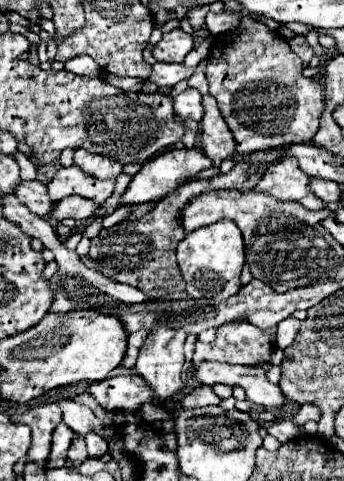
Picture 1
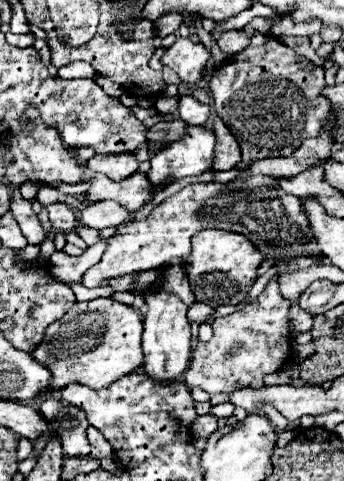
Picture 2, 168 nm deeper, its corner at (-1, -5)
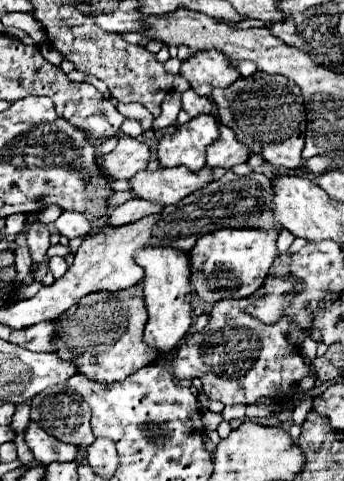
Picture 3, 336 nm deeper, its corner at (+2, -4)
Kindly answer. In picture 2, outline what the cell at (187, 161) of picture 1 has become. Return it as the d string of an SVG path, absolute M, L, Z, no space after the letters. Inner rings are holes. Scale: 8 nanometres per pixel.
M186 126L186 132L180 140L170 142L152 156L148 178L152 184L160 186L168 180L202 174L212 166L214 142L216 136L212 130L204 126Z

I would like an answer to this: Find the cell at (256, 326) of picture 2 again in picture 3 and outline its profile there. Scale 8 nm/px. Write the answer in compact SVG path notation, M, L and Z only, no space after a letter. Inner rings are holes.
M259 287L251 297L221 299L215 303L207 327L187 335L179 343L173 357L173 375L177 379L199 377L205 395L225 405L249 405L261 397L273 397L277 401L291 397L291 385L307 375L307 367L297 347L287 339L289 321L285 317L273 325L265 325L247 313L249 303L255 303L263 293L265 287Z

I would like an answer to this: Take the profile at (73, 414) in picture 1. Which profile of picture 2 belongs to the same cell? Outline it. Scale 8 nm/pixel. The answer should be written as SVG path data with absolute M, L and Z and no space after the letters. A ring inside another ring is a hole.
M92 426L88 428L88 440L90 440L90 446L92 446L92 452L90 452L92 458L102 460L102 458L112 454L112 448L110 448L108 440L104 440L104 436L100 432L96 432Z

